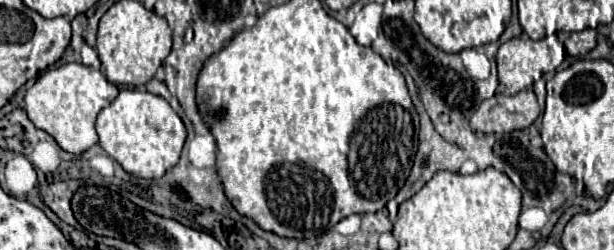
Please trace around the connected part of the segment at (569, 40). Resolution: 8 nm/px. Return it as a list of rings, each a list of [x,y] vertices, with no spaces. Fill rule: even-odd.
[[[590,28],[582,30],[582,32],[570,32],[564,36],[562,44],[570,56],[582,58],[596,46],[596,32]]]

